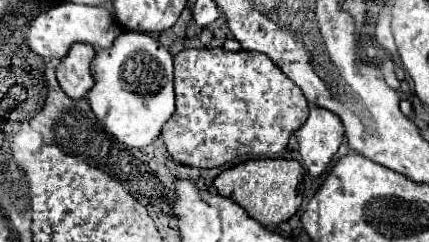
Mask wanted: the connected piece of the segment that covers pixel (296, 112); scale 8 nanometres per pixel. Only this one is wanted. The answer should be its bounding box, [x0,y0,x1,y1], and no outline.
[161,48,309,168]

